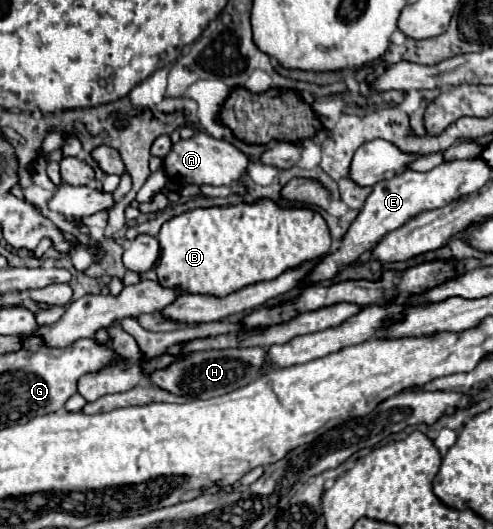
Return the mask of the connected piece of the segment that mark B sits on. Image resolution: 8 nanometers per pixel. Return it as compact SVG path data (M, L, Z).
M267 197L257 199L255 203L237 203L229 207L199 207L185 211L165 221L157 239L161 251L155 271L163 287L179 287L189 293L221 297L257 281L275 279L283 271L331 251L331 235L327 223L317 211L309 207L281 207Z

